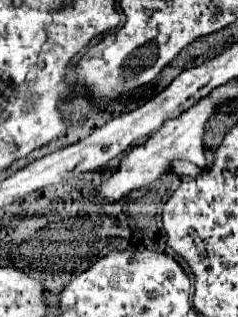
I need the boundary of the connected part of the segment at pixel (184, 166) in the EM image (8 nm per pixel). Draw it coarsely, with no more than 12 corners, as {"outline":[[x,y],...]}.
{"outline":[[174,161],[178,175],[198,175],[202,169],[190,161]]}

